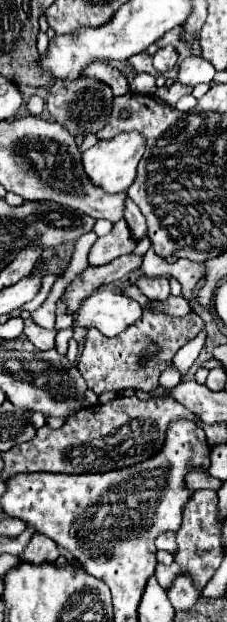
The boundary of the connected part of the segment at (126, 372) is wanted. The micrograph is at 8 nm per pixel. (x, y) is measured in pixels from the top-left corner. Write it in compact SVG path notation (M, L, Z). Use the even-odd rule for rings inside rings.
M135 284L127 286L123 290L123 294L140 303L143 309L141 318L115 338L107 338L103 334L99 334L97 330L89 328L87 340L85 340L78 362L78 370L83 374L87 386L97 394L103 394L107 390L121 392L121 390L127 390L127 388L141 388L141 390L157 388L159 386L159 374L163 372L163 368L171 366L173 364L171 360L177 354L177 350L183 344L187 344L189 340L193 340L199 334L199 330L203 328L203 320L195 312L189 312L187 316L177 318L177 316L171 316L167 312L151 310L149 299L141 293ZM149 344L155 344L159 350L153 358L145 360L141 356L145 356L143 352L149 348ZM141 360L145 360L145 362L141 362Z

